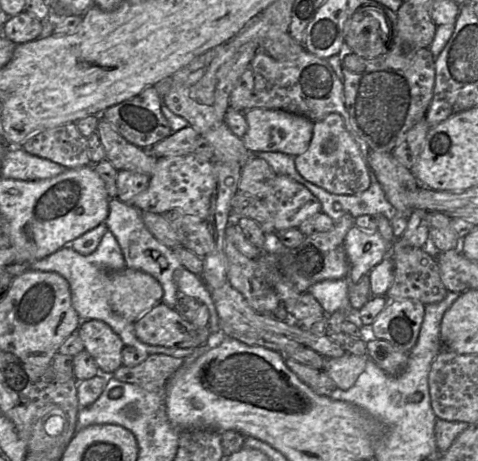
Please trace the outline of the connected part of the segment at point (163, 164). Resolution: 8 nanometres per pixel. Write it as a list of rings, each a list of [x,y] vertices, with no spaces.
[[[193,156],[157,158],[156,168],[149,177],[147,189],[126,204],[141,211],[162,215],[169,210],[176,209],[191,218],[207,220],[216,184],[214,160],[200,160]]]

